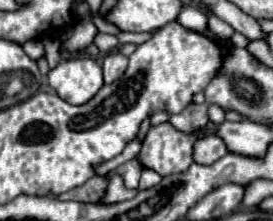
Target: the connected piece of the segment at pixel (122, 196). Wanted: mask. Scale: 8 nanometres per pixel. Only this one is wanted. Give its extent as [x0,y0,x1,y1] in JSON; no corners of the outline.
[99,174,133,204]

